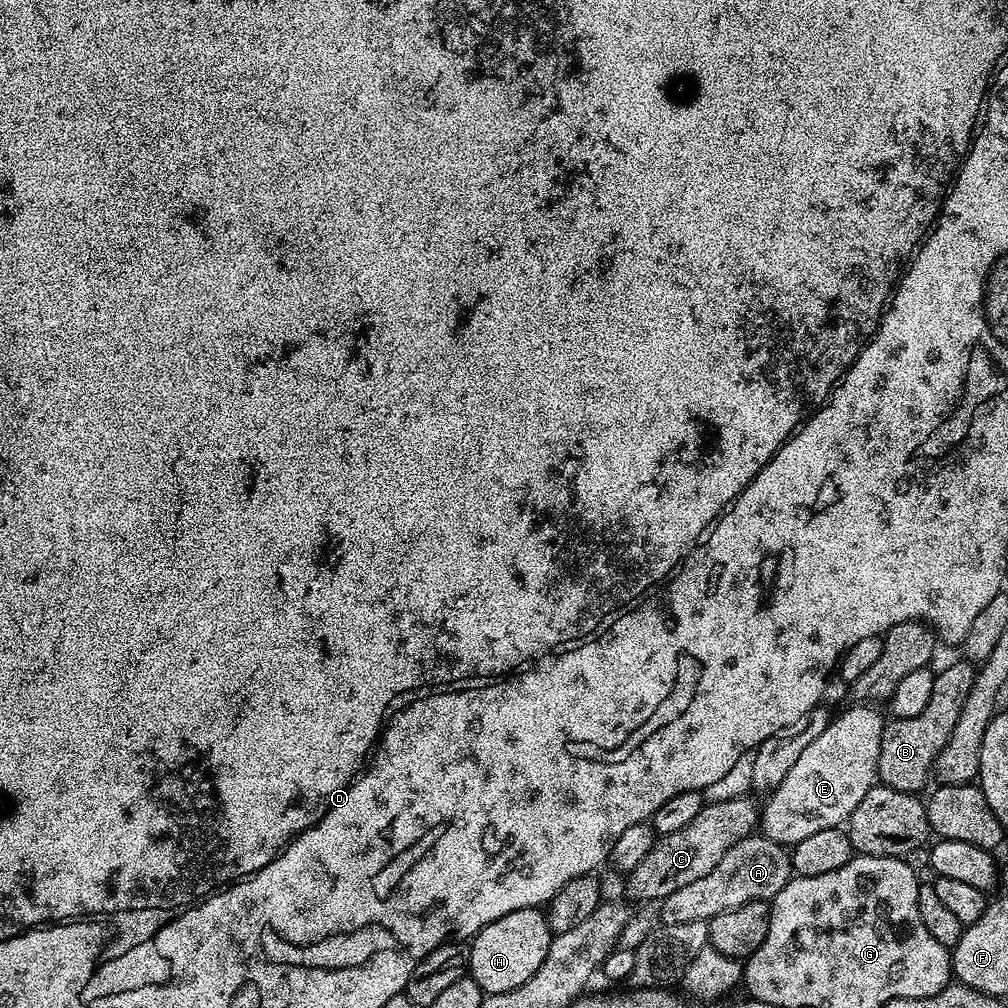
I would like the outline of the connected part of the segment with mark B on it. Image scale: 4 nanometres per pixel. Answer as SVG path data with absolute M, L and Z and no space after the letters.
M960 658L957 664L937 671L934 675L934 694L930 694L930 702L922 714L914 714L914 718L889 719L882 730L882 746L878 750L879 783L894 790L920 794L925 791L924 783L933 775L934 765L942 746L950 738L954 726L958 722L958 714L972 689L977 669L967 659Z

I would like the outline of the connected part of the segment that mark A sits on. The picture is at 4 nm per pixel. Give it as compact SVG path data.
M762 834L747 836L742 838L742 842L738 842L738 846L730 846L730 850L726 850L722 862L718 862L718 866L714 866L710 874L697 878L687 886L681 886L674 890L674 894L659 901L659 923L682 926L682 922L709 921L726 910L746 906L746 902L771 902L793 876L792 857L785 845L774 842Z

